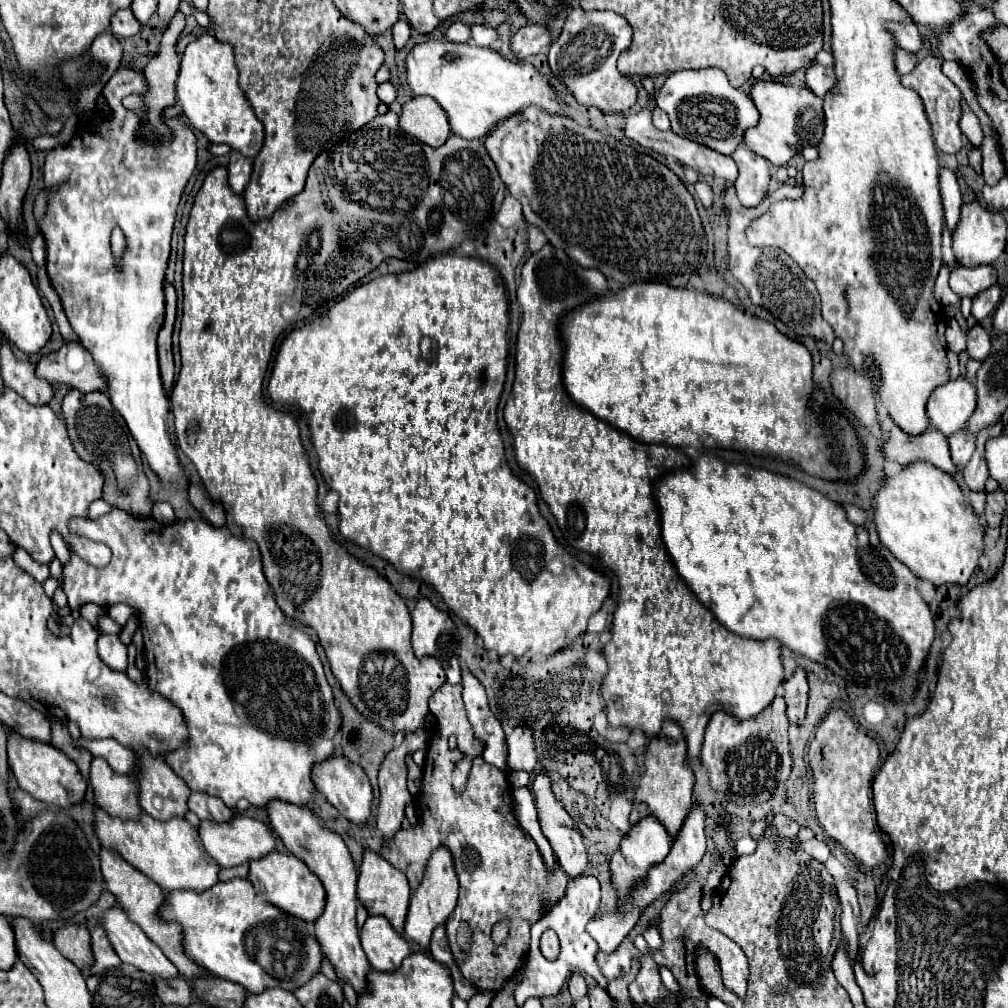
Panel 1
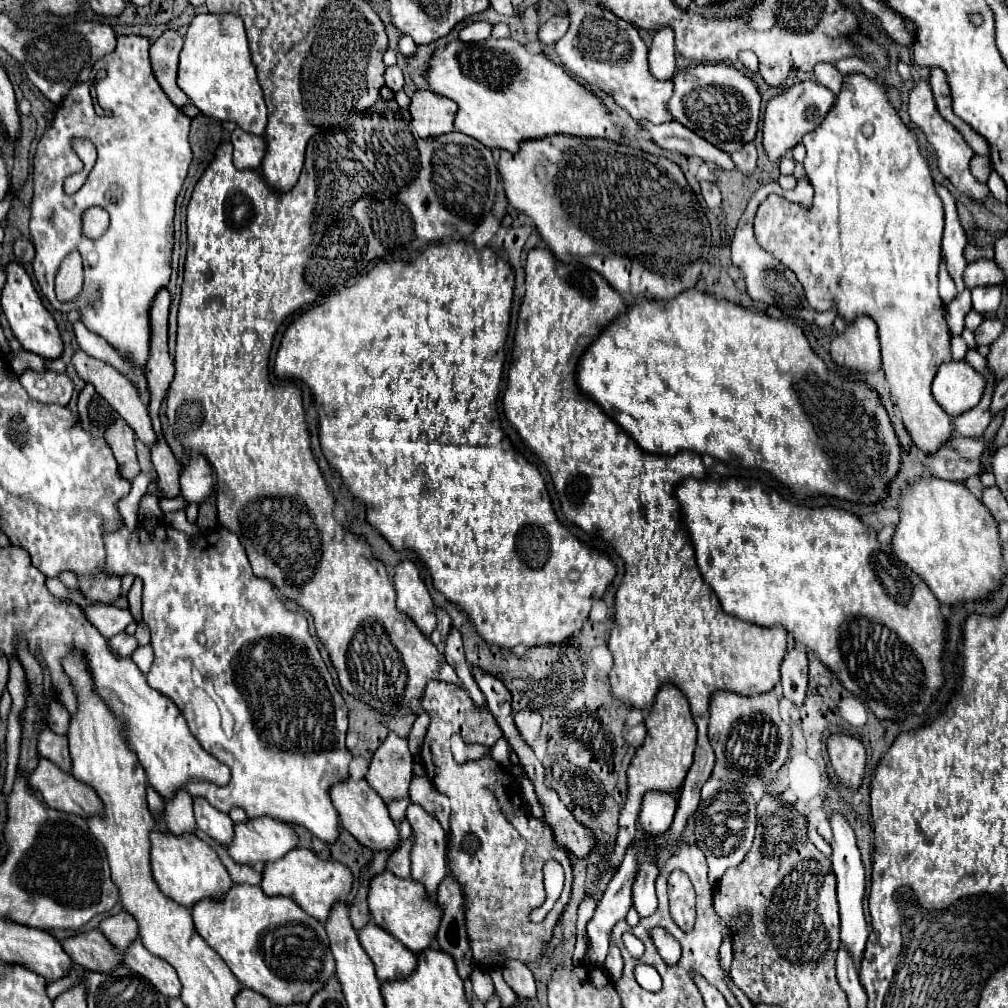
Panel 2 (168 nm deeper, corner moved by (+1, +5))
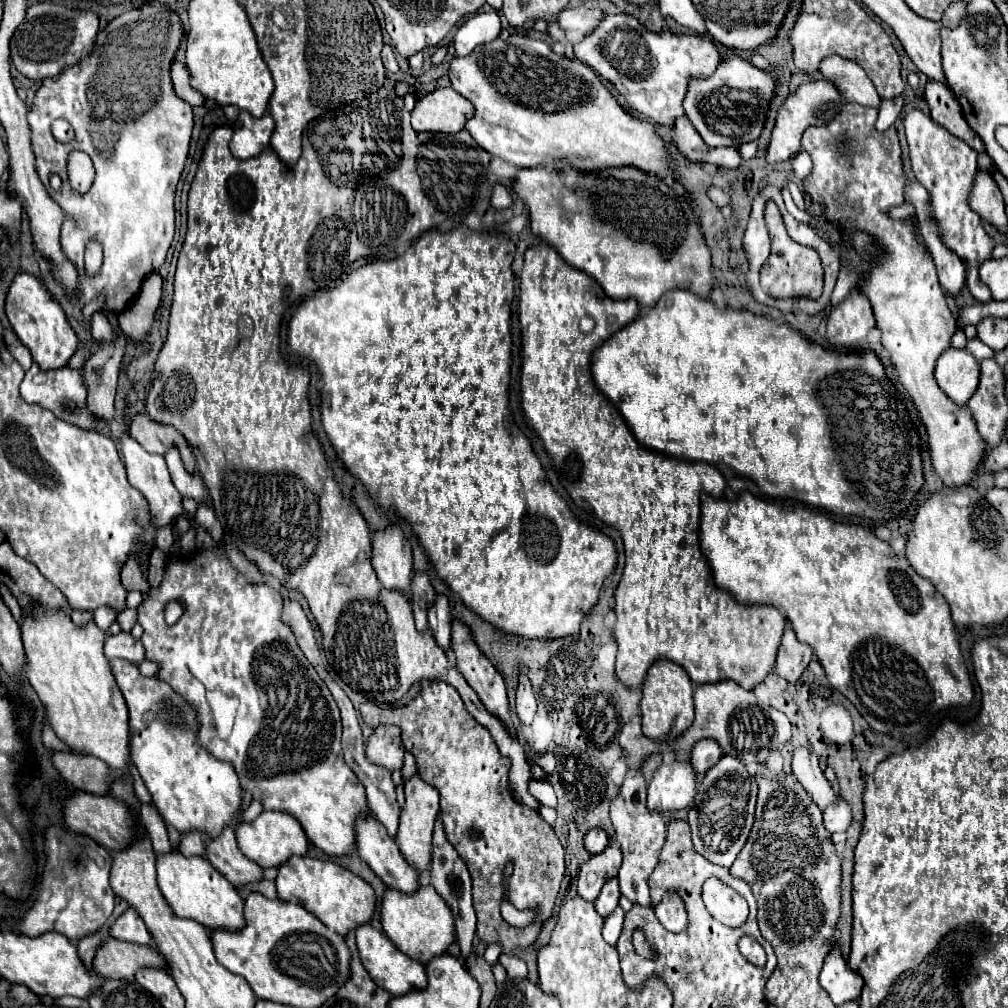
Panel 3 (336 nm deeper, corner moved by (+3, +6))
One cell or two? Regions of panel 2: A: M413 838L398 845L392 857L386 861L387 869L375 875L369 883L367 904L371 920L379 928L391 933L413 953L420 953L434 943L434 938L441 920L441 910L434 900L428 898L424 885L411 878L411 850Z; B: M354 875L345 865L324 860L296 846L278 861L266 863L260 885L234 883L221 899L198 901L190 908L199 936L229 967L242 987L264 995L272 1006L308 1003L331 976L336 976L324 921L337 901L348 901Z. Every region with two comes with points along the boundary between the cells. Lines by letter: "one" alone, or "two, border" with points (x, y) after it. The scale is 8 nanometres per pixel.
A: two, border (387, 870), (390, 870), (396, 876), (410, 878)
B: two, border (260, 885), (260, 888), (267, 894), (292, 898), (308, 914), (323, 923)

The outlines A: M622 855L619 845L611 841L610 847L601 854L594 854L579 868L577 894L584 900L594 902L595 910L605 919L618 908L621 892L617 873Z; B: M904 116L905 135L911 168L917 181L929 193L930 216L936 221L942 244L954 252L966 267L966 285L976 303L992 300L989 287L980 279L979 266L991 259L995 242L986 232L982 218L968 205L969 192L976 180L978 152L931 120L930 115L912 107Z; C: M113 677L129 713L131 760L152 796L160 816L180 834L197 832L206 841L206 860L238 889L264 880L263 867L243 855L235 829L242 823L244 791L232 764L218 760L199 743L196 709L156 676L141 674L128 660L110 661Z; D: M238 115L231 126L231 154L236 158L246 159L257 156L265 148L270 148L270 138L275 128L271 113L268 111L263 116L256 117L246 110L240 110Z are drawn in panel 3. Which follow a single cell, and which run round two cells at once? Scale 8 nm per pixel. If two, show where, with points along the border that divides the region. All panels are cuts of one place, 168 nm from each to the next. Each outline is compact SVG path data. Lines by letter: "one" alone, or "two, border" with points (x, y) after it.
A: two, border (616, 877), (611, 877), (600, 888), (594, 901)
B: one
C: two, border (234, 830), (228, 826), (217, 837), (206, 841)
D: one

